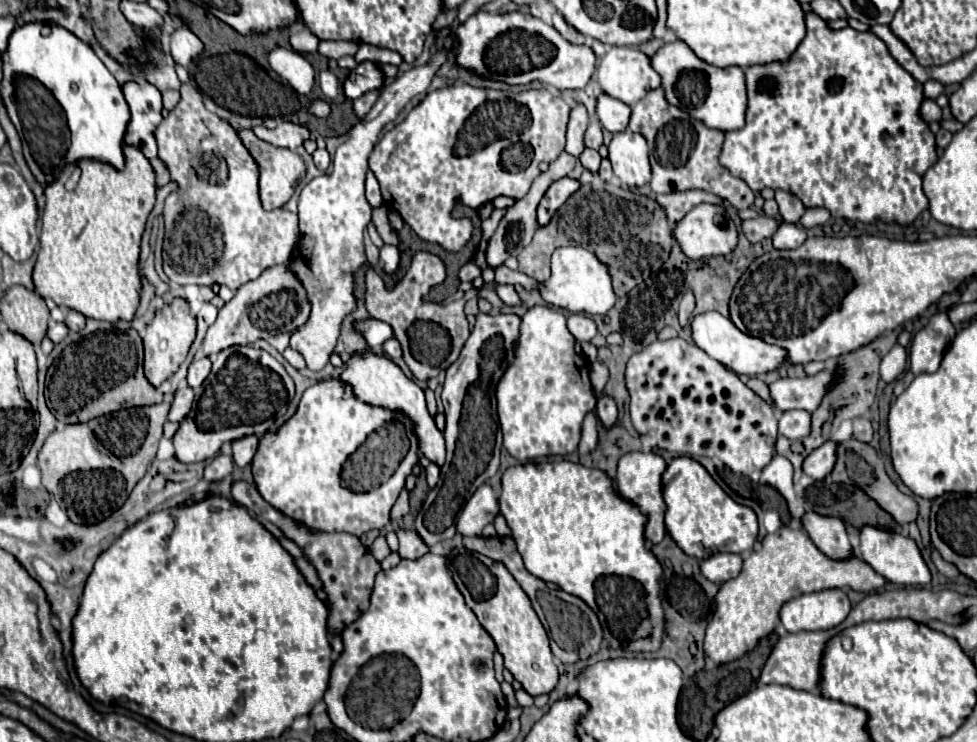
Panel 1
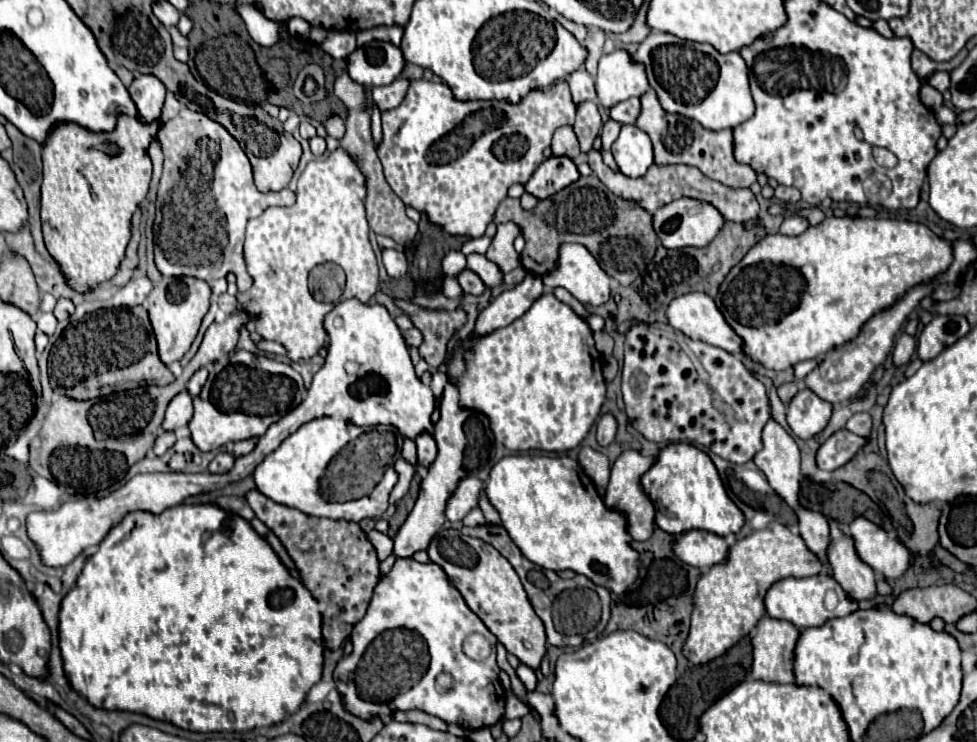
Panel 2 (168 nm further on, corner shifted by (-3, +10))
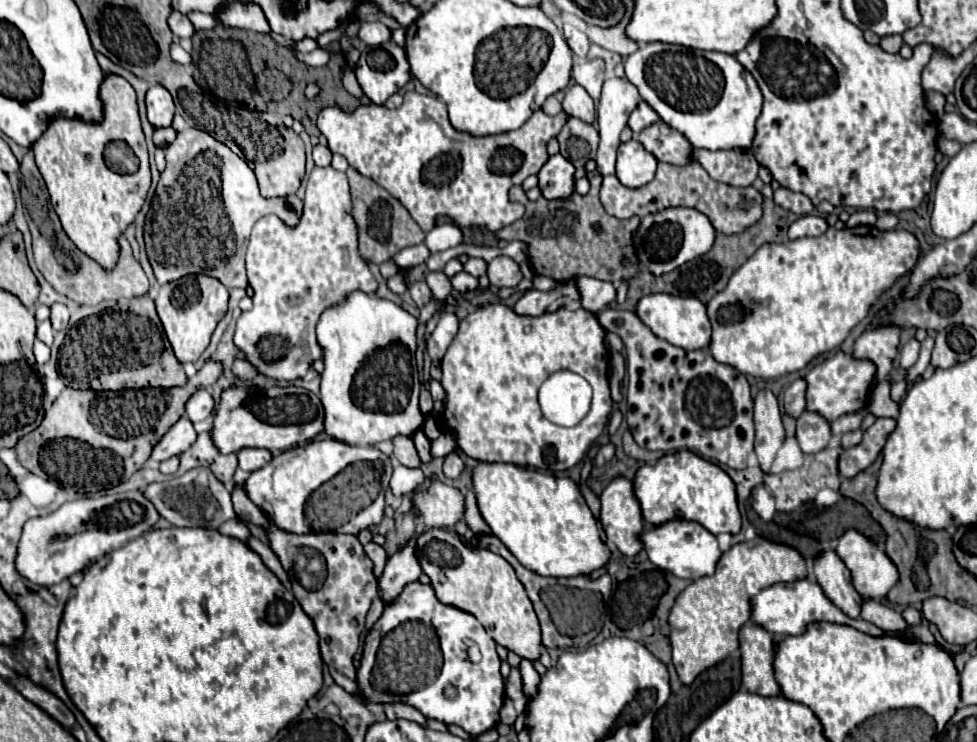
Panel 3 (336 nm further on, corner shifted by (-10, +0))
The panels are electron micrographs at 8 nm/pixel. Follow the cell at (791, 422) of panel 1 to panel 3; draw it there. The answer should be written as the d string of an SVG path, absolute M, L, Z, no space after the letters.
M804 410L796 422L796 440L804 454L816 454L824 450L830 442L832 430L830 422L822 418L820 414L814 414L810 410Z

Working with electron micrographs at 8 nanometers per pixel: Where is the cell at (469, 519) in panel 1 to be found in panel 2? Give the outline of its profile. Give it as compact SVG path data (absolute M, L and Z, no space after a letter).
M463 476L457 482L455 492L451 494L451 498L447 500L445 506L445 518L449 522L457 522L463 520L463 516L477 506L477 498L479 498L479 490L481 490L481 480L475 476Z

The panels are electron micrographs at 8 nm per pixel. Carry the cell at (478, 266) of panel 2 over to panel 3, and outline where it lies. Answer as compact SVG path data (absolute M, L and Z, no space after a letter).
M470 258L466 264L464 264L464 270L468 274L472 274L474 278L480 278L480 276L486 276L486 262L482 258Z

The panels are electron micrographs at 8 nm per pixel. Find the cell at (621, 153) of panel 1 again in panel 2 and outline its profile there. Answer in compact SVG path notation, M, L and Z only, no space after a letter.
M623 126L611 146L619 170L629 178L643 176L653 164L653 146L649 136L637 126Z

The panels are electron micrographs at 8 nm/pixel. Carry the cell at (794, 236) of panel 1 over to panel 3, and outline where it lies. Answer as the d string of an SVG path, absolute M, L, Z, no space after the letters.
M802 216L798 218L790 228L788 228L788 236L790 240L796 240L796 238L804 238L804 236L820 236L824 234L828 228L826 220L822 216Z

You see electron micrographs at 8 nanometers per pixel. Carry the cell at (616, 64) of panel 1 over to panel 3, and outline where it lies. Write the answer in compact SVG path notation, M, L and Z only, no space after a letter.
M612 76L604 82L598 102L600 148L596 154L596 164L600 174L616 172L616 150L620 146L620 132L640 100L642 98L638 94L638 88L628 78Z

